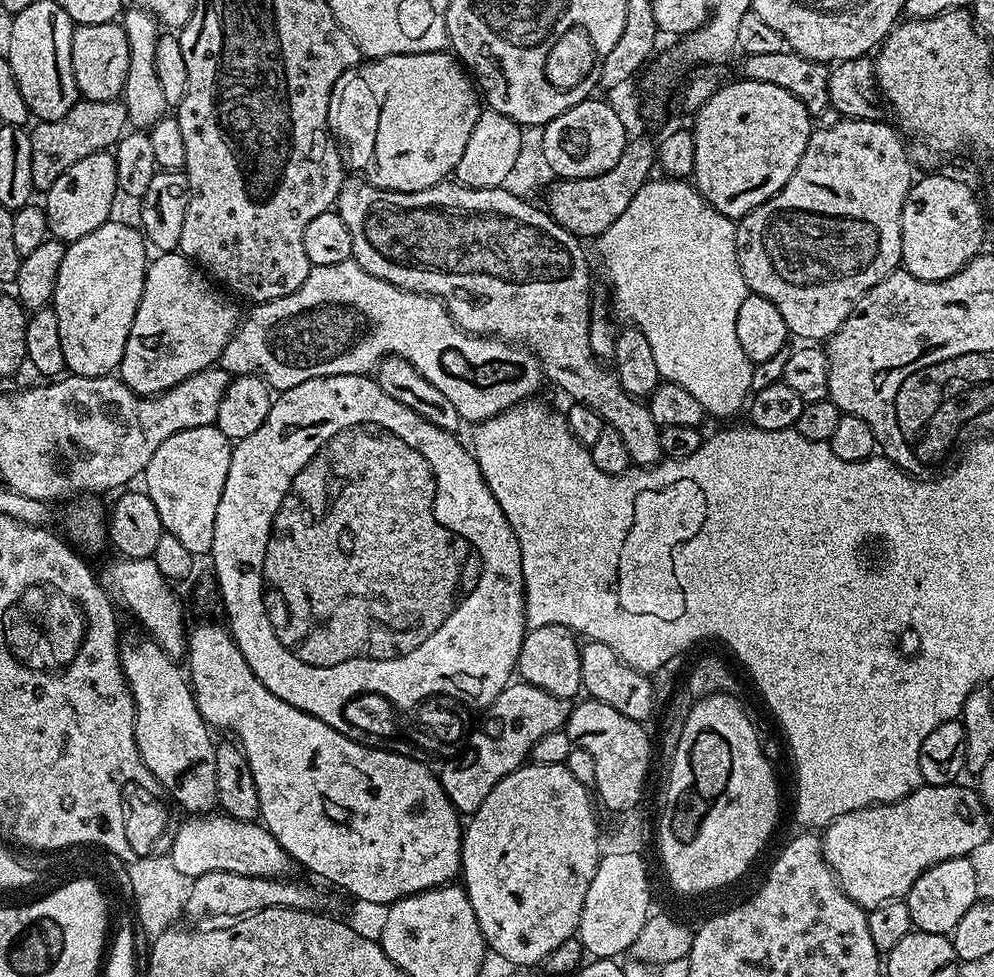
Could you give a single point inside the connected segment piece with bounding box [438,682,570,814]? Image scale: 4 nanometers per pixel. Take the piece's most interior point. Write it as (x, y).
(523, 714)

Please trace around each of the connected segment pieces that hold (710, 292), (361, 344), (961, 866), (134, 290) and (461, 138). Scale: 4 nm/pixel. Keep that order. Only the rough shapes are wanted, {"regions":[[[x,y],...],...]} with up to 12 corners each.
{"regions":[[[649,179],[595,241],[612,304],[709,417],[752,392],[736,224]],[[313,266],[219,367],[277,393],[400,356],[464,422],[535,397],[527,348],[444,303]],[[969,857],[924,871],[906,899],[913,929],[950,934],[977,898]],[[109,218],[66,247],[51,307],[65,369],[115,373],[150,263]],[[447,51],[379,59],[388,88],[372,183],[455,173],[482,111]]]}

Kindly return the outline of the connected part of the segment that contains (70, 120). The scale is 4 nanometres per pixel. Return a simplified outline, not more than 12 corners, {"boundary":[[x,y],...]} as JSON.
{"boundary":[[77,99],[30,128],[30,178],[43,194],[74,162],[115,149],[119,99]]}

